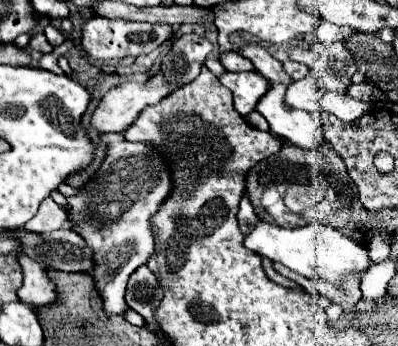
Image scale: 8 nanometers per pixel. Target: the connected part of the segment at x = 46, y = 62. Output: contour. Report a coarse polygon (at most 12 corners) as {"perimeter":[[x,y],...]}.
{"perimeter":[[71,41],[55,47],[49,55],[39,61],[41,69],[59,73],[57,59],[71,49]]}

